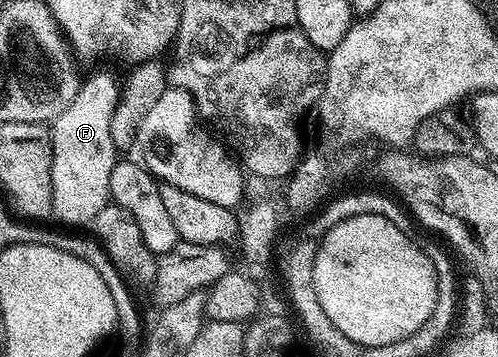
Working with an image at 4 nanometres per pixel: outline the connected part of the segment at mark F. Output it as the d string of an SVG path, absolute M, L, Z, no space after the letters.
M94 75L78 88L78 96L49 124L52 145L52 215L78 229L81 223L93 224L94 218L111 202L110 182L116 162L116 148L110 125L118 104L119 80Z

